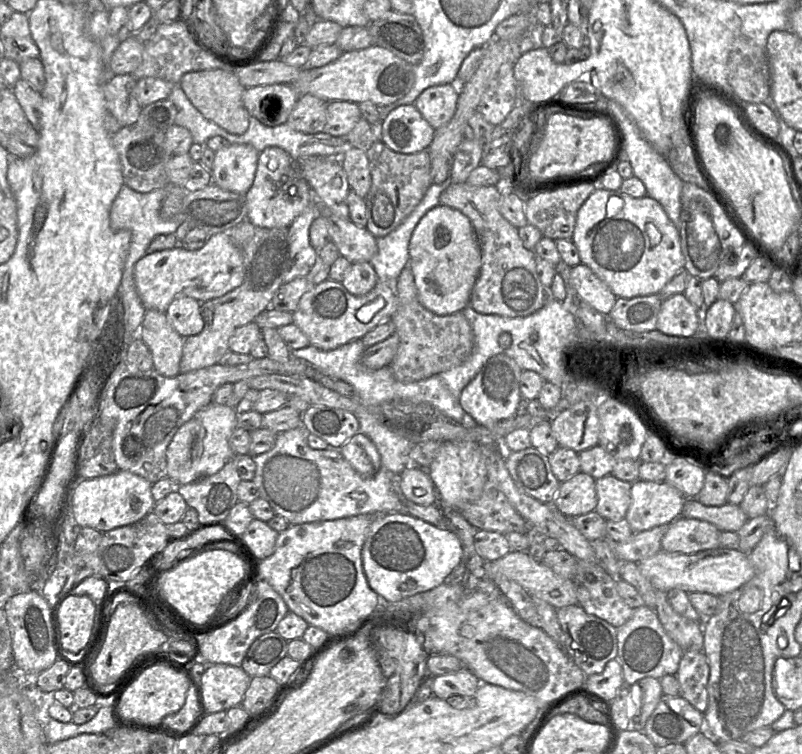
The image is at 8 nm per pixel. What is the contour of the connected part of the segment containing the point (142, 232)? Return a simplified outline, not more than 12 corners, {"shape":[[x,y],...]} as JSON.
{"shape":[[125,184],[110,208],[114,230],[131,232],[118,287],[124,292],[151,241],[174,234],[181,211],[159,211],[168,187],[140,193]]}

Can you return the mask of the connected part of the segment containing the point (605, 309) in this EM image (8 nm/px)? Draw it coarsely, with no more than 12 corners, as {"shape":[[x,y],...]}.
{"shape":[[588,266],[570,278],[582,302],[605,316],[617,297]]}

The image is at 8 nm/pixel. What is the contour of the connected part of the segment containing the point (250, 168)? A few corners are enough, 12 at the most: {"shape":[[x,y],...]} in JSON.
{"shape":[[250,144],[215,152],[212,183],[246,194],[259,152]]}

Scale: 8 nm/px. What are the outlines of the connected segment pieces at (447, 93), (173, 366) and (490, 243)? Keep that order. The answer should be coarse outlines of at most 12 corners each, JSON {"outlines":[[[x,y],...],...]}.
{"outlines":[[[456,83],[426,88],[413,103],[436,130],[454,116]],[[146,311],[138,337],[156,372],[180,374],[185,338],[165,312]],[[452,183],[439,203],[471,221],[481,269],[469,305],[527,317],[550,289],[499,212],[498,186]]]}

